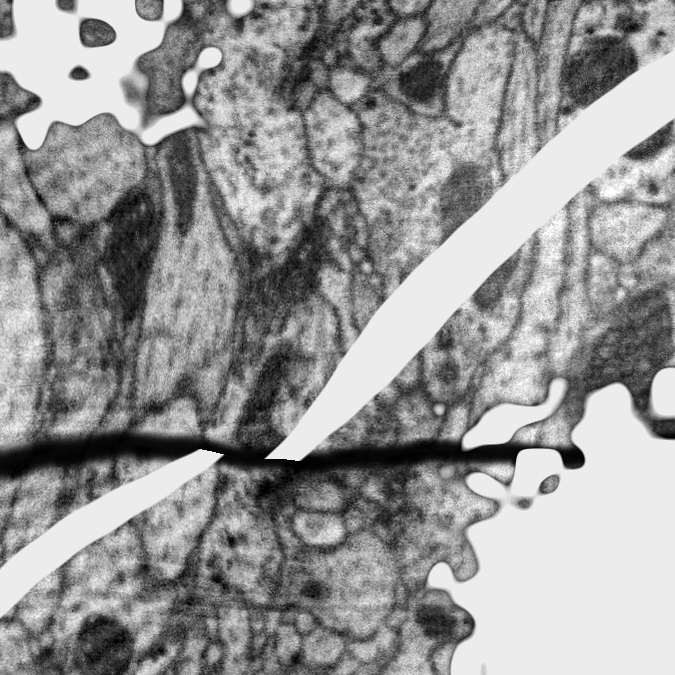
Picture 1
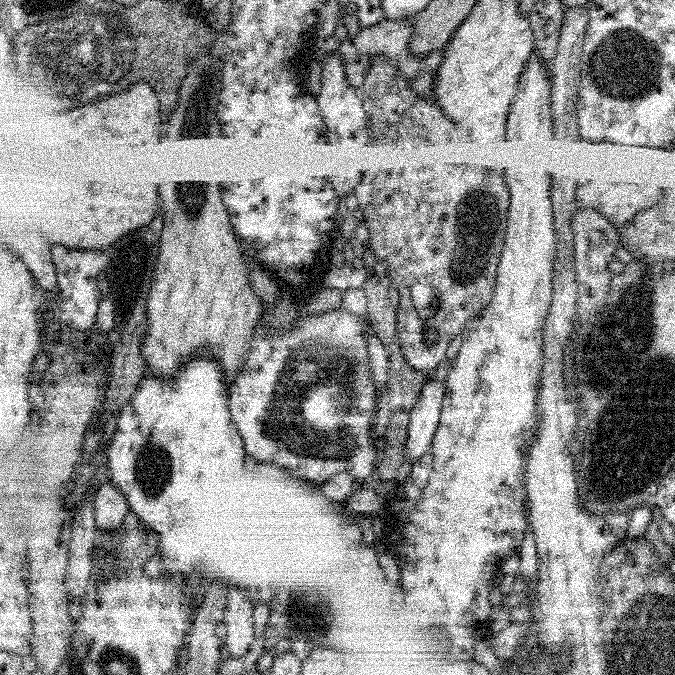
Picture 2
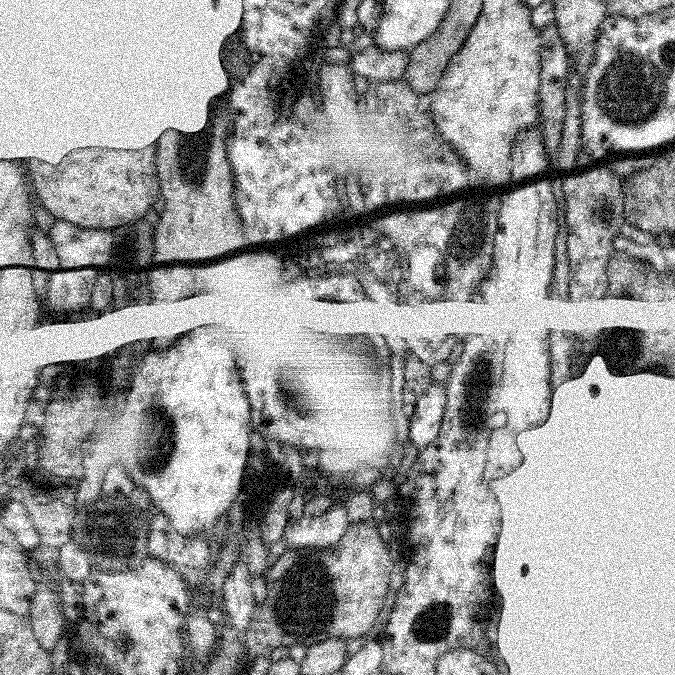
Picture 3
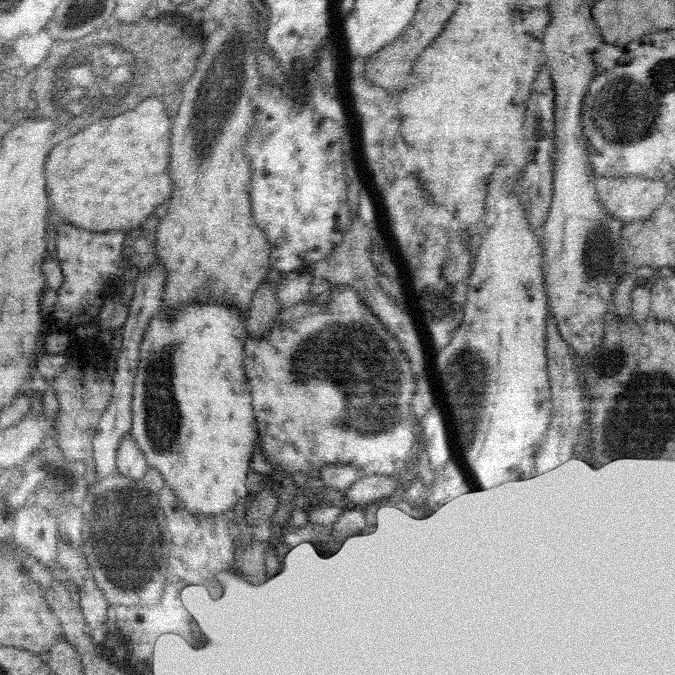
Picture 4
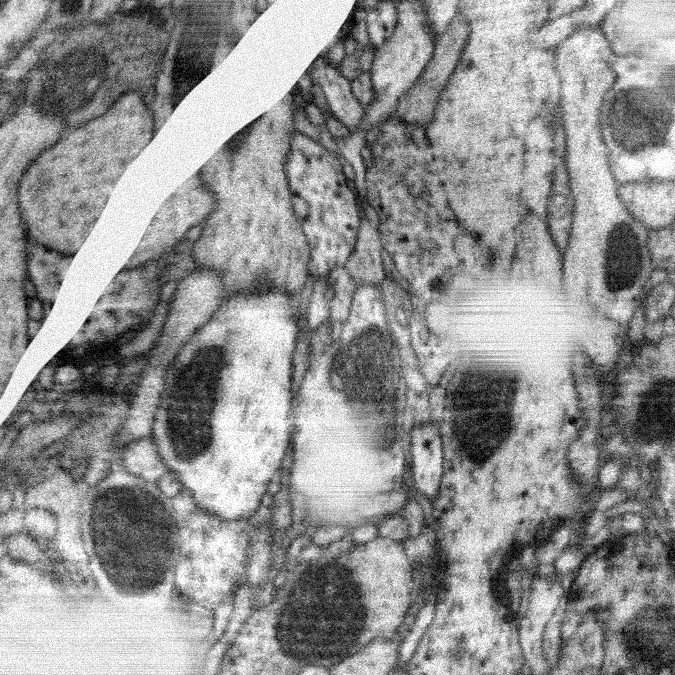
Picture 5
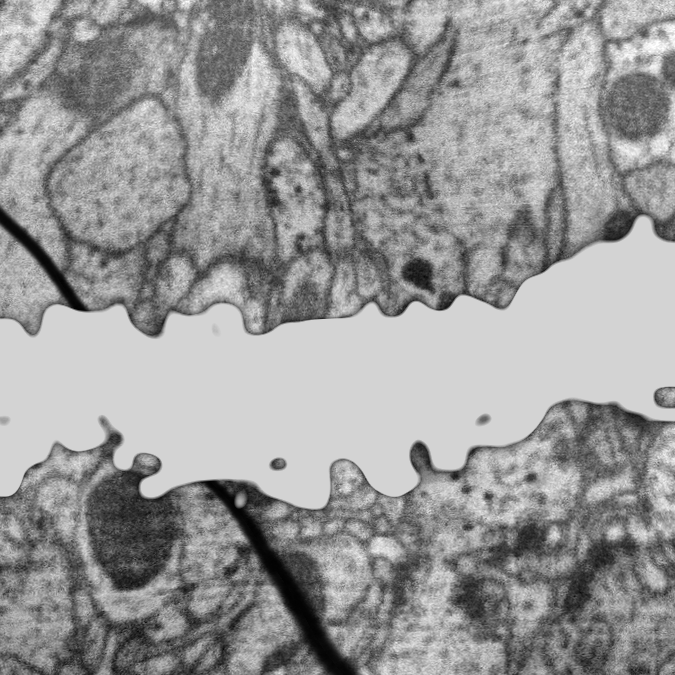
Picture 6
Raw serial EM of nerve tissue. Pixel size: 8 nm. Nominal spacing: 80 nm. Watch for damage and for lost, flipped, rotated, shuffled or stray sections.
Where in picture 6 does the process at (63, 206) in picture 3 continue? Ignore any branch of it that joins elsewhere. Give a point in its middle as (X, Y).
(119, 186)

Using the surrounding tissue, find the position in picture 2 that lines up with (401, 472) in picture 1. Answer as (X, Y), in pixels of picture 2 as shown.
(391, 497)

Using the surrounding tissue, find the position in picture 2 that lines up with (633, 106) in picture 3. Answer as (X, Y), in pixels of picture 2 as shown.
(630, 84)

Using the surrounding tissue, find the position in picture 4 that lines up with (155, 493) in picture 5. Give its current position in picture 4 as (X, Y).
(145, 483)

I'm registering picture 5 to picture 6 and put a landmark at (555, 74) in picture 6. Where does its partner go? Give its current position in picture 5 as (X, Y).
(559, 87)

